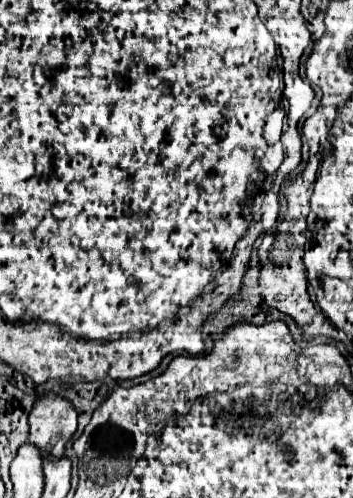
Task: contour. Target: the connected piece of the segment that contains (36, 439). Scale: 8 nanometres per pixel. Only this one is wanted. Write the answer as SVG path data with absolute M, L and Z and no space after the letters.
M54 393L38 399L30 413L30 443L38 447L42 459L64 455L64 445L76 431L76 417L72 405Z

